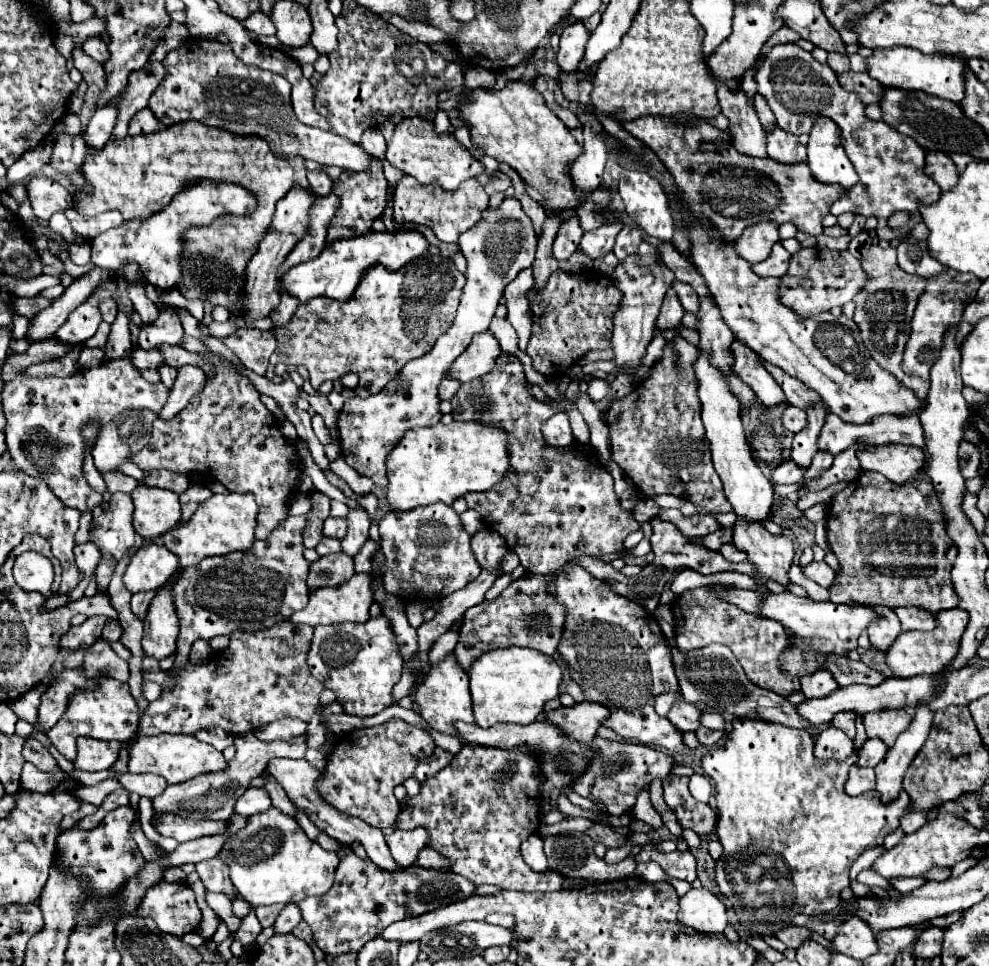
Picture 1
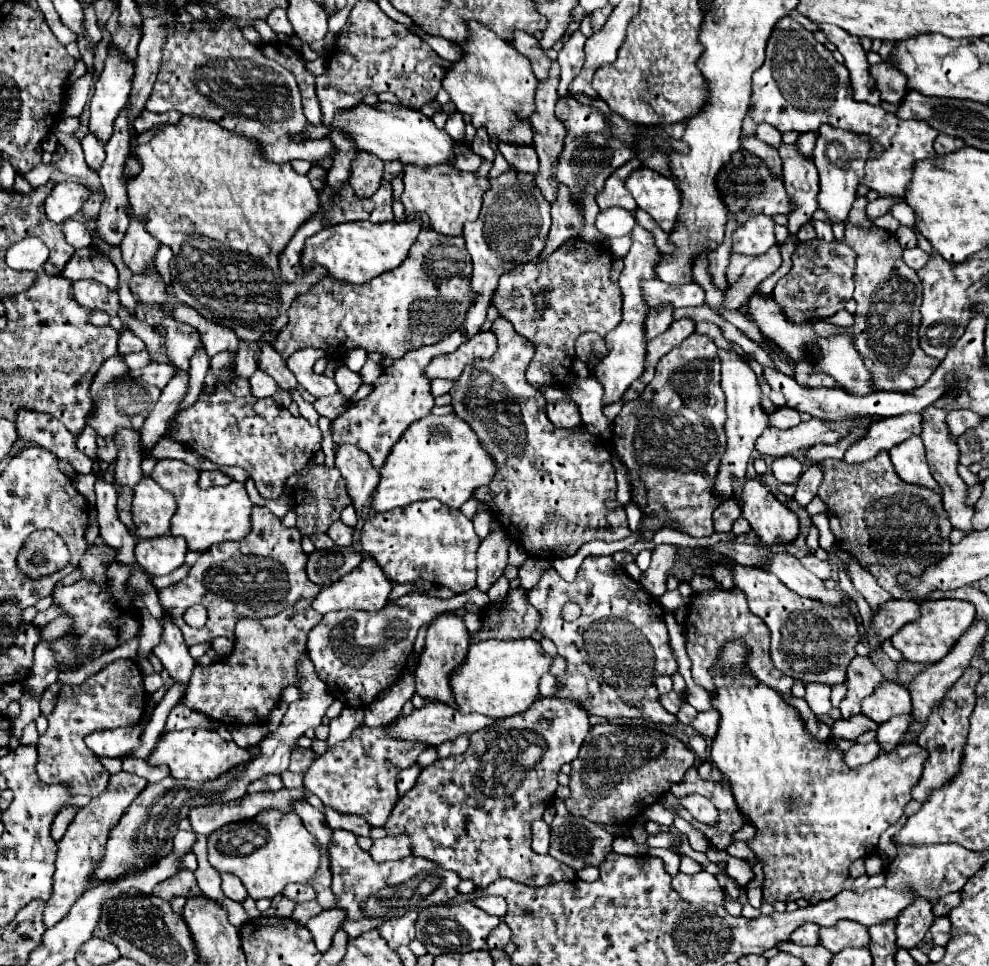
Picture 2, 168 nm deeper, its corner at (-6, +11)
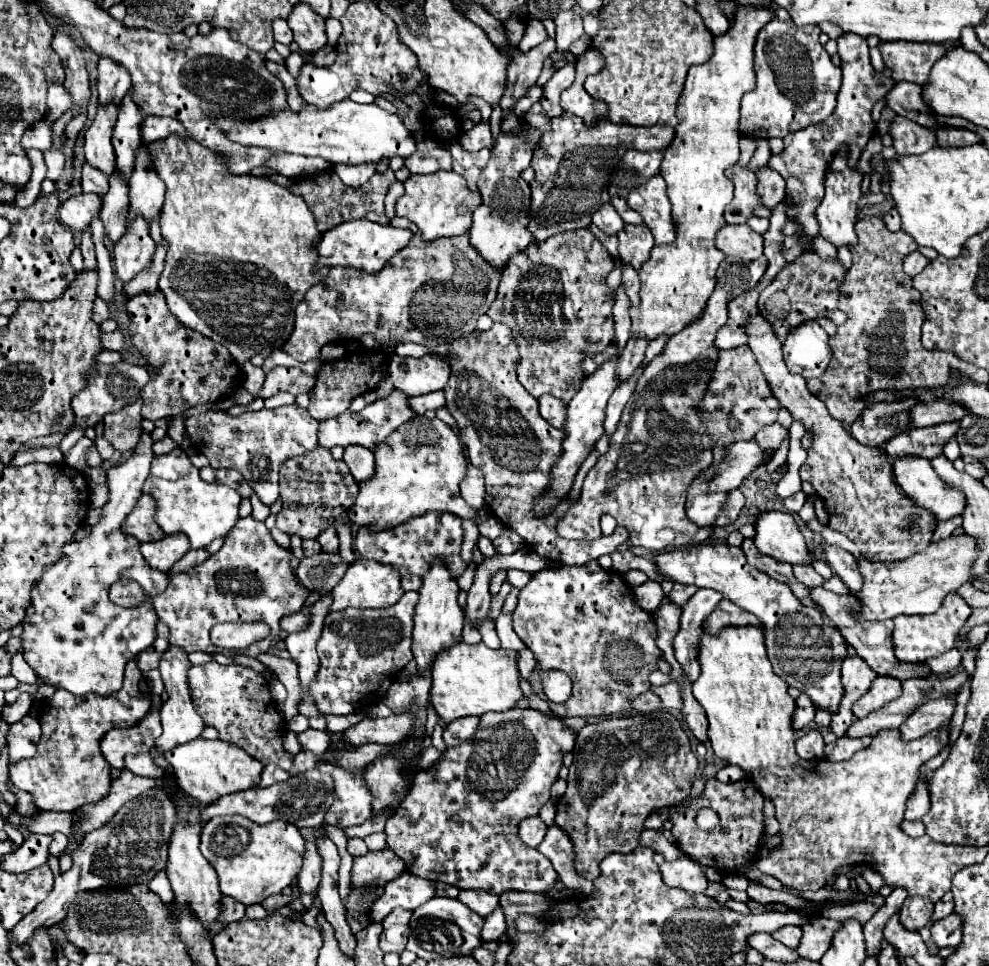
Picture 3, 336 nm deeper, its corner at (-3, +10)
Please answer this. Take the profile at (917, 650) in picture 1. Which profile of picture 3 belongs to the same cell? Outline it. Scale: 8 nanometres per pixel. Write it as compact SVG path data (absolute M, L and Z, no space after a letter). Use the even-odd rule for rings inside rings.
M947 593L945 601L941 605L941 609L933 615L911 615L911 617L895 617L895 629L893 629L893 647L895 647L895 657L899 661L907 661L907 663L919 663L919 661L927 661L931 657L937 657L945 651L949 651L955 641L957 641L957 633L963 627L963 623L967 621L967 617L971 615L971 607L965 603L963 597L959 597L957 593Z

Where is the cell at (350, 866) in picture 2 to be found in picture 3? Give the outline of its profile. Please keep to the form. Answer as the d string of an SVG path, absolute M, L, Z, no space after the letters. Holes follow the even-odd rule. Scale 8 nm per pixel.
M403 871L397 879L393 879L387 887L383 897L379 897L371 909L371 921L383 921L387 913L391 913L391 909L395 907L403 907L403 909L417 909L421 907L425 901L429 901L431 897L435 897L435 883L421 879L417 875L411 875L407 871Z

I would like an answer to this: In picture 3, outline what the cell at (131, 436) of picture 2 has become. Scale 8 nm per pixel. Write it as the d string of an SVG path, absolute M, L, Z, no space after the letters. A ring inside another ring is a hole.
M141 397L125 409L107 413L105 421L105 439L117 451L133 451L141 437Z

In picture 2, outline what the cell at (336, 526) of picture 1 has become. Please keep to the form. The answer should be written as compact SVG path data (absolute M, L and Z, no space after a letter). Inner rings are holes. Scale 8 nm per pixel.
M336 520L336 522L332 522L332 526L328 528L326 534L328 534L338 546L350 546L350 544L352 544L352 534L354 534L354 530L348 528L342 520Z

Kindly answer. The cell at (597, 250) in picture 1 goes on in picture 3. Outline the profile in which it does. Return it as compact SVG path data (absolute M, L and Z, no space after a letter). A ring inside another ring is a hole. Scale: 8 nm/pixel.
M611 203L601 205L601 209L597 209L593 213L593 225L597 225L603 233L607 235L617 235L623 229L623 219L617 215L617 211L613 209Z

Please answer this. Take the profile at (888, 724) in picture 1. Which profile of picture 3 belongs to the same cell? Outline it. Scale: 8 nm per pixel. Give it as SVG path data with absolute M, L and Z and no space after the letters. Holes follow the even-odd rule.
M877 677L871 685L871 689L859 697L853 703L853 715L857 719L867 717L871 711L887 705L889 701L897 699L901 695L901 681L893 679L893 677Z

